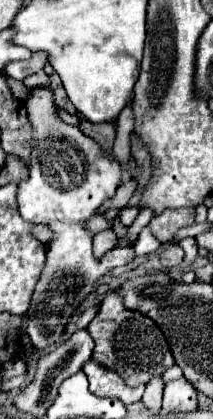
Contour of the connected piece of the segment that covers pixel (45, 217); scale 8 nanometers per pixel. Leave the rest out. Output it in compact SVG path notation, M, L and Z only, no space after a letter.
M31 90L31 98L25 104L35 130L35 148L31 154L29 178L19 182L17 190L19 214L23 220L45 224L53 232L53 238L45 244L47 260L25 314L25 330L33 348L45 350L61 344L69 318L95 290L97 280L113 268L129 264L135 258L135 252L131 252L129 247L116 247L103 258L95 258L91 250L93 234L85 226L87 220L99 212L101 204L113 198L117 186L121 184L119 162L109 160L103 154L103 148L79 128L59 120L51 90Z

